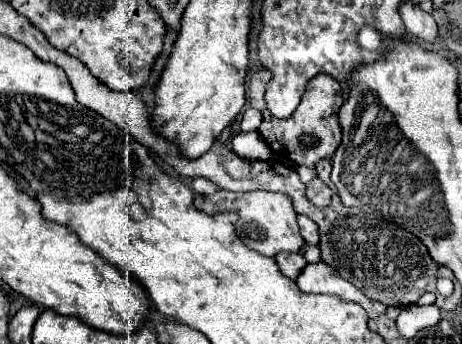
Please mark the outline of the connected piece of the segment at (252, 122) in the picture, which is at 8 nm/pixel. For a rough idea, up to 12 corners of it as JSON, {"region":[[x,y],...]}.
{"region":[[253,107],[241,117],[241,131],[257,131],[261,113]]}

